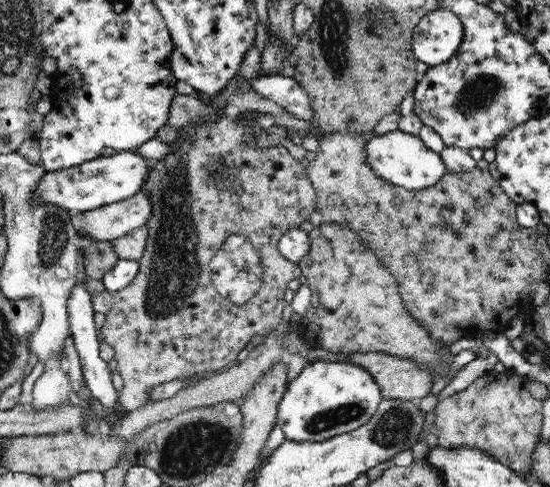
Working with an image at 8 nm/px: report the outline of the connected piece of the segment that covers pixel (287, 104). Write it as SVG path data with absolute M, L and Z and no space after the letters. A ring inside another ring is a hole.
M261 75L251 80L253 91L276 102L295 118L315 124L316 120L309 105L309 97L291 77L284 75Z

